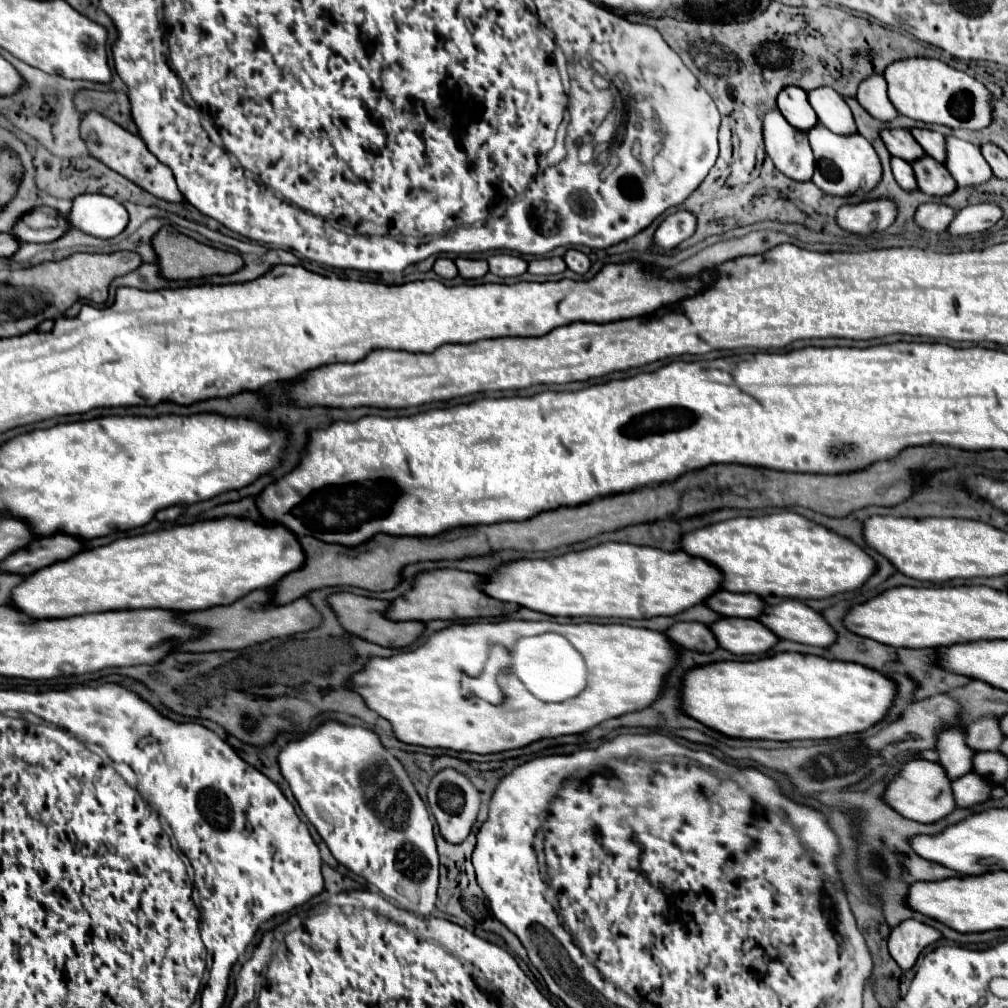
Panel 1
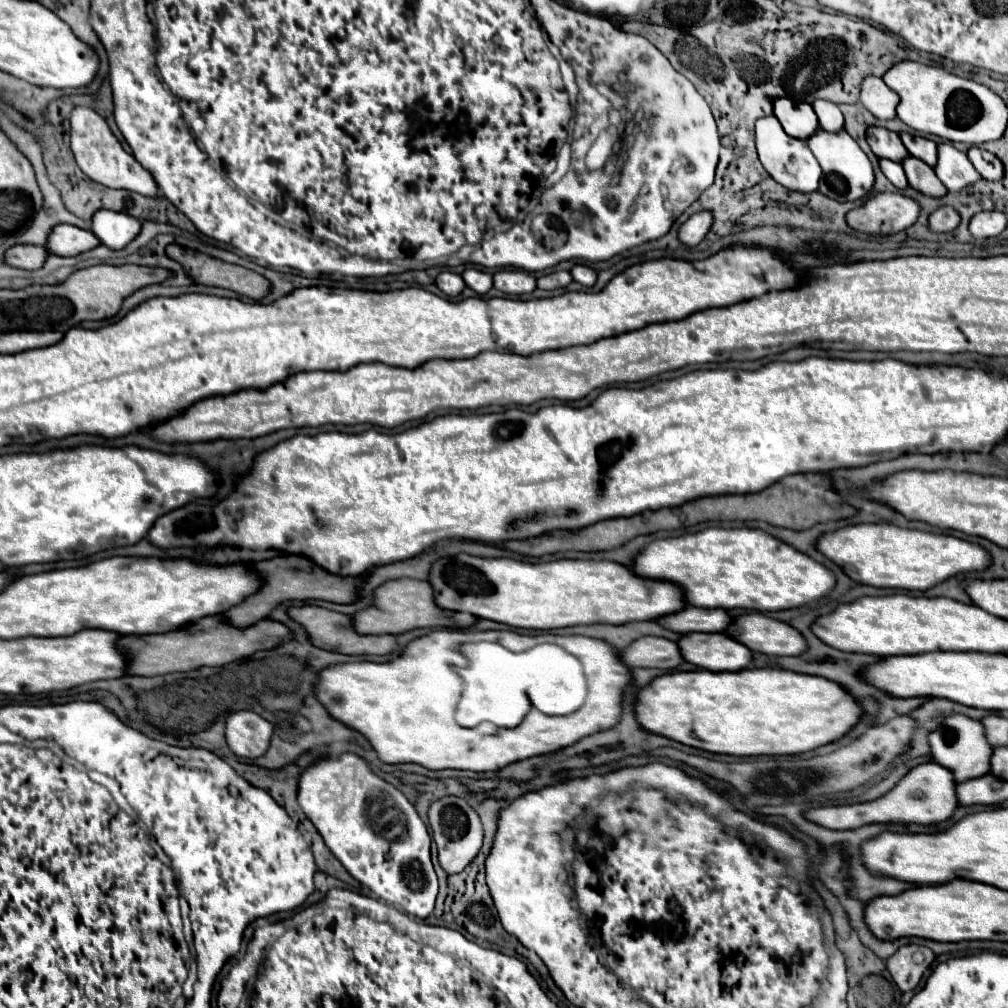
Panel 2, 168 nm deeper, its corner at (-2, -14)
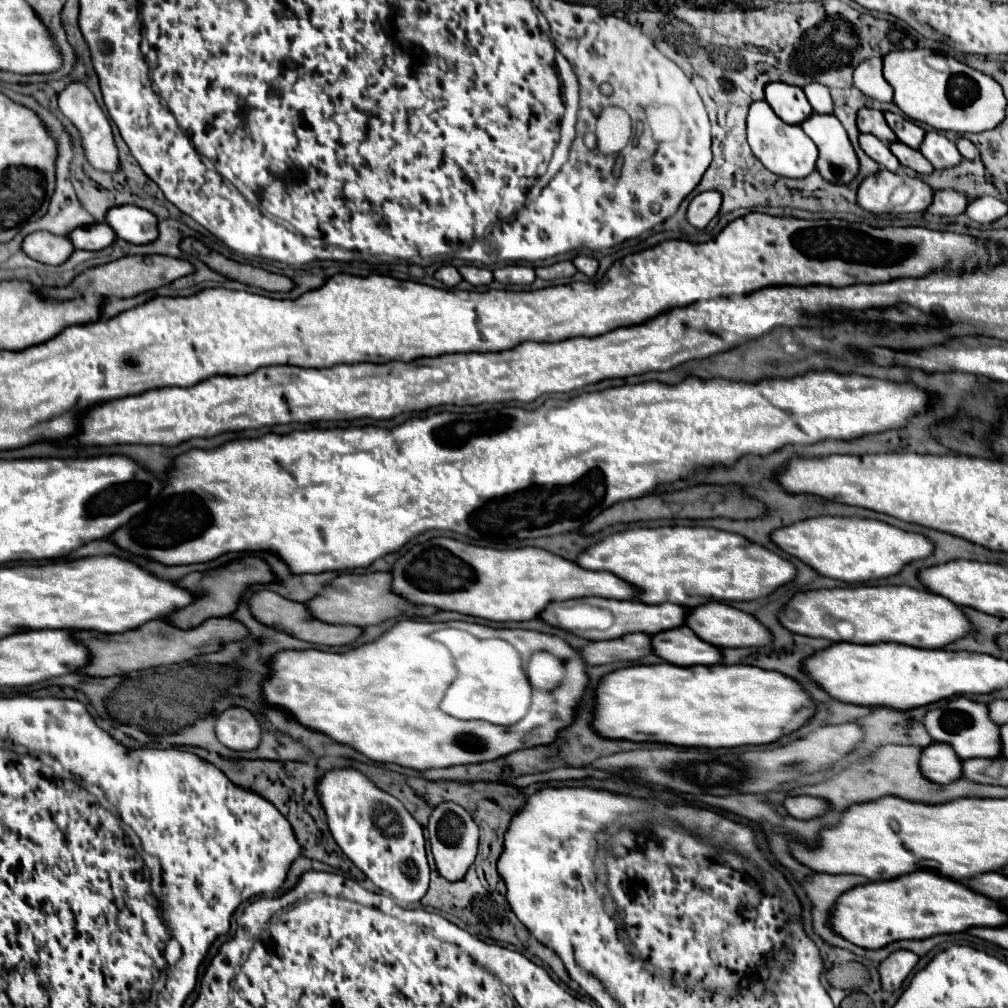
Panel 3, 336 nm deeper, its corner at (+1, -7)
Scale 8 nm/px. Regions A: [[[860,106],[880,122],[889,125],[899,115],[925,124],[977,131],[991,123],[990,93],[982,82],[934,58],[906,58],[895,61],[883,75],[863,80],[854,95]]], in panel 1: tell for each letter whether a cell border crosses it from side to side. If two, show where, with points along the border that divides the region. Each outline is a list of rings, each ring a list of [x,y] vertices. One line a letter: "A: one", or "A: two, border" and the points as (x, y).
A: two, border (883, 75), (887, 85), (888, 99), (900, 114)

